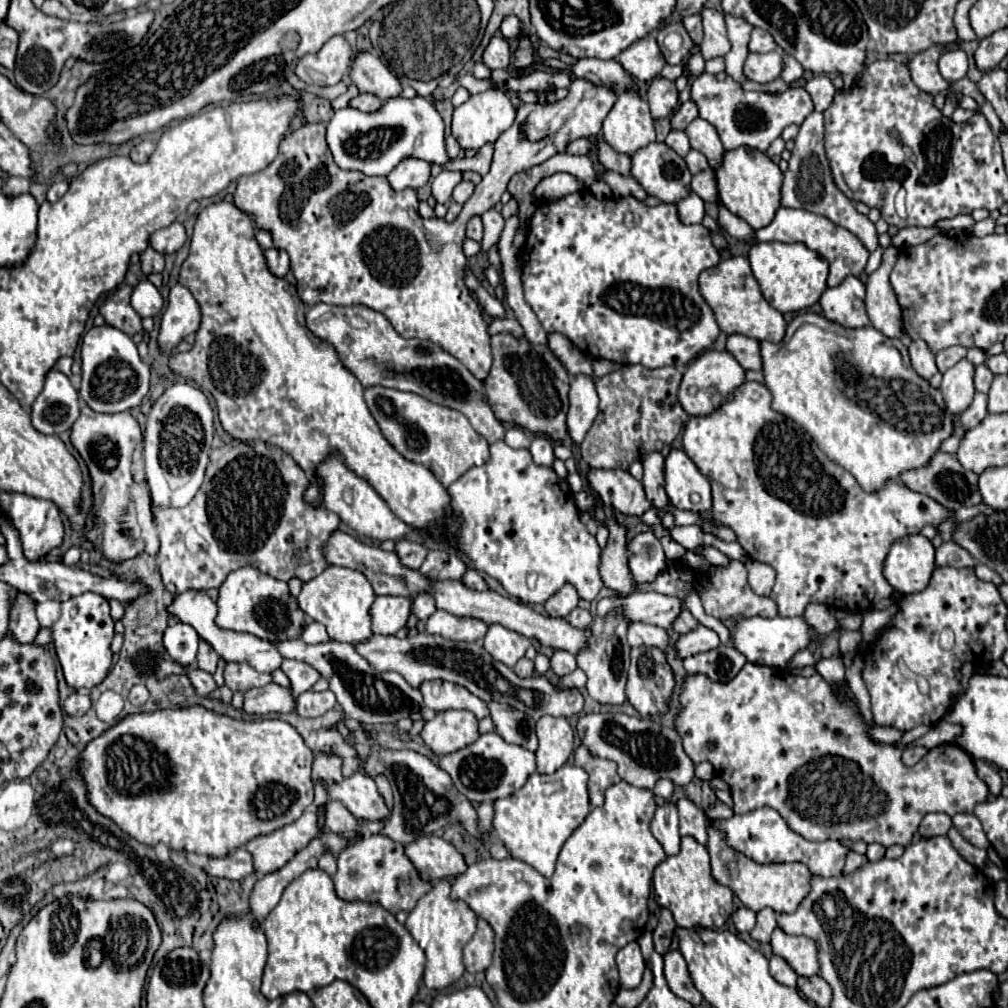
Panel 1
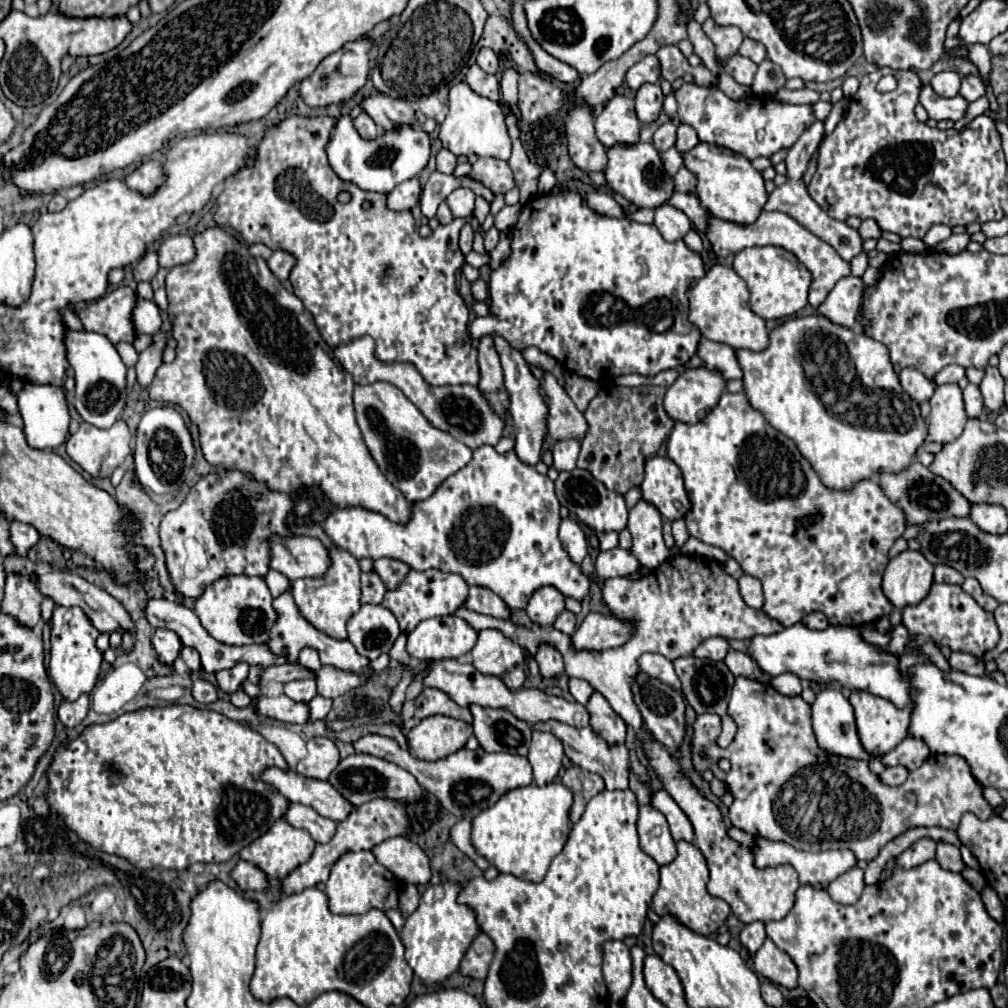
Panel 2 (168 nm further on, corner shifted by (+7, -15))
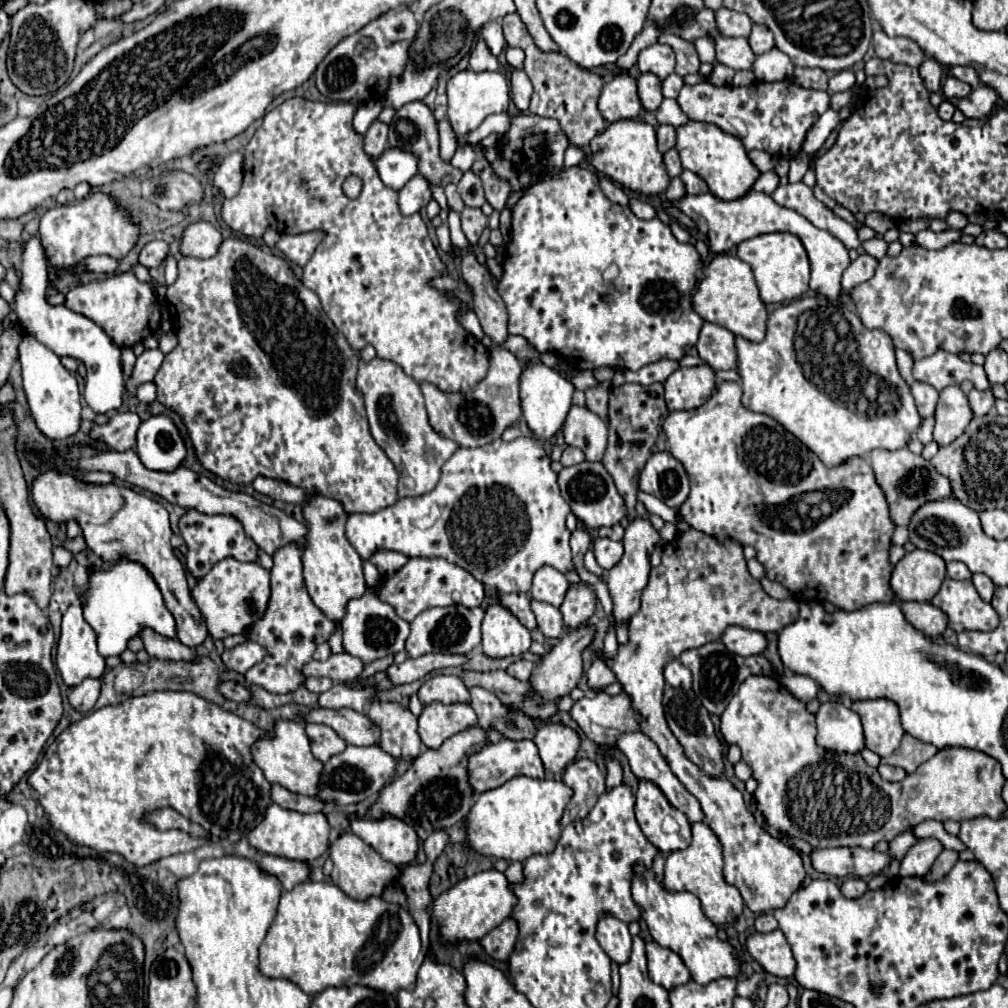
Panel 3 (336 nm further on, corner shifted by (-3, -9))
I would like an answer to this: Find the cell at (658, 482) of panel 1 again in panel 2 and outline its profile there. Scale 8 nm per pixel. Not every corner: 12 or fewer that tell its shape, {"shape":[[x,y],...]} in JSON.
{"shape":[[640,500],[630,510],[632,554],[650,570],[670,558],[662,516]]}

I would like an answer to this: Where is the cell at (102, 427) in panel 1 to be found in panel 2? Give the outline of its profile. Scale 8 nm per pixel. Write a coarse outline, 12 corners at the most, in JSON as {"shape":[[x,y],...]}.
{"shape":[[124,420],[108,430],[80,422],[68,456],[92,478],[110,478],[130,454]]}

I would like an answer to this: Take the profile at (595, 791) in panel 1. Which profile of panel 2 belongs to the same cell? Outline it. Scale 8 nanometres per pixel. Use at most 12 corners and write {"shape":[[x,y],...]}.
{"shape":[[578,766],[564,772],[562,782],[572,790],[570,822],[576,824],[586,800],[604,790],[604,780]]}

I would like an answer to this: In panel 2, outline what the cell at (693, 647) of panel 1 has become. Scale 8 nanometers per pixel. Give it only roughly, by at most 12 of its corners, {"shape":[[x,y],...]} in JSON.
{"shape":[[708,638],[692,656],[724,660],[728,642]]}

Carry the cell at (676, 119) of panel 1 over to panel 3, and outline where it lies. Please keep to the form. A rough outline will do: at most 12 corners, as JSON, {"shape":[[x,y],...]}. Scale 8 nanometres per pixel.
{"shape":[[660,126],[656,132],[658,150],[668,152],[676,144],[676,128]]}

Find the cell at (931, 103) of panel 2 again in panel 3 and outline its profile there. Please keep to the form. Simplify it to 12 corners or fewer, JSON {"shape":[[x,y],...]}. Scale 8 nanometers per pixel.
{"shape":[[978,86],[970,96],[950,100],[966,118],[984,118],[998,94]]}

